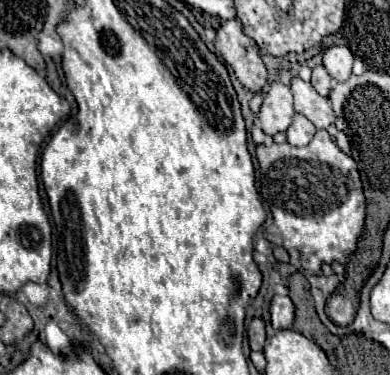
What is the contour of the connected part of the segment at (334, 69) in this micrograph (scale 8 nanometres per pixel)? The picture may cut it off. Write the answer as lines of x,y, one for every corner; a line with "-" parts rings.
333,45
323,51
323,67
333,77
333,81
343,83
351,77
353,53
345,45

